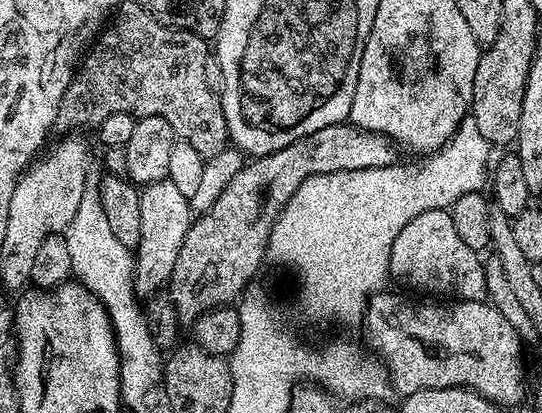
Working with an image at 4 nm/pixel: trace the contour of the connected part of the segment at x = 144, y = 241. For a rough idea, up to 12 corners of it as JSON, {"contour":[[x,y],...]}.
{"contour":[[168,178],[140,187],[134,289],[167,288],[194,214]]}

